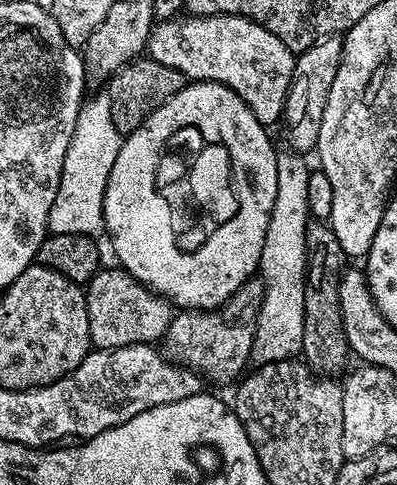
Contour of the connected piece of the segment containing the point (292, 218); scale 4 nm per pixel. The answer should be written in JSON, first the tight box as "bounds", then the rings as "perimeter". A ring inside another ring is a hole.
{"bounds":[252,149,311,364],"perimeter":[[[281,149],[277,152],[275,173],[279,186],[275,188],[275,209],[271,209],[271,221],[267,225],[267,237],[263,241],[259,278],[265,286],[263,305],[257,318],[257,336],[253,342],[252,358],[258,364],[294,358],[301,350],[303,341],[303,293],[305,292],[305,266],[307,265],[307,225],[311,222],[307,205],[307,181],[311,170],[305,164],[304,154]]]}

